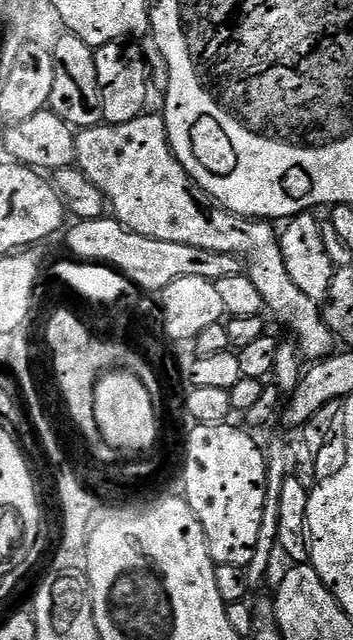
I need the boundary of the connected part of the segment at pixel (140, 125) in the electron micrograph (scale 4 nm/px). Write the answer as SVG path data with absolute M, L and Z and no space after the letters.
M142 113L121 126L101 124L81 129L76 134L75 165L81 174L85 174L102 191L116 221L127 230L150 236L154 240L170 240L174 244L190 244L194 248L206 248L210 252L235 254L243 260L254 280L254 288L262 292L265 311L269 315L272 313L296 337L294 345L301 359L313 363L333 353L334 339L330 328L324 323L321 303L310 300L310 296L306 296L306 292L302 292L302 288L298 288L298 284L290 280L290 272L286 272L277 227L272 227L275 225L268 220L241 218L239 214L232 214L213 202L208 193L182 168L168 143L166 124L159 113Z

